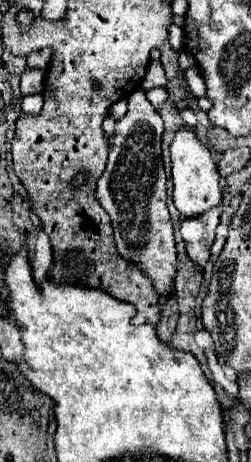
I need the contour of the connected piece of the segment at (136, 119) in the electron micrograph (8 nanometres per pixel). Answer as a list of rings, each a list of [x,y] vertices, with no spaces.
[[[138,88],[128,98],[128,112],[124,118],[116,122],[116,132],[110,138],[110,152],[108,152],[108,164],[102,172],[98,184],[96,184],[96,198],[100,206],[108,212],[114,226],[114,240],[116,250],[124,260],[140,266],[140,270],[152,280],[158,298],[168,300],[174,290],[174,276],[176,276],[176,248],[174,248],[174,234],[172,234],[172,222],[170,212],[166,208],[166,172],[162,164],[162,118],[156,112],[156,108],[148,102],[142,88]]]

